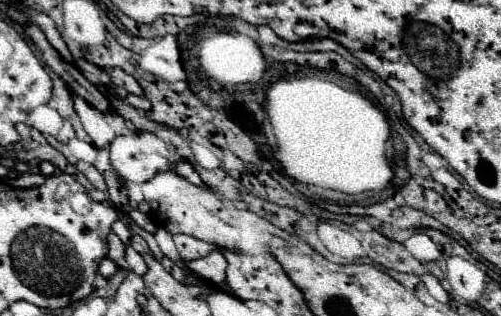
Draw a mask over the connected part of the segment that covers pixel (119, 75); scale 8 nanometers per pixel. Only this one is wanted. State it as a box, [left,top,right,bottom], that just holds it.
[109,68,143,94]

